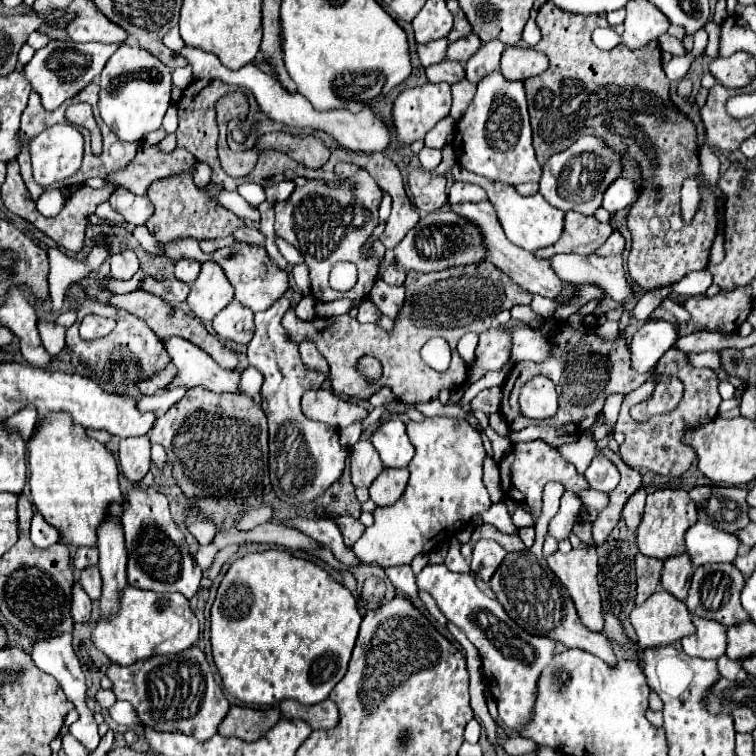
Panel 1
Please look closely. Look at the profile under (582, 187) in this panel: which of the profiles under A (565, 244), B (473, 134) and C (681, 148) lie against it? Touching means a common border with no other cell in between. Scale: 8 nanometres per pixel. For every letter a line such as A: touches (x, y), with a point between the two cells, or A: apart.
A: touches (579, 212)
B: touches (541, 173)
C: touches (578, 138)

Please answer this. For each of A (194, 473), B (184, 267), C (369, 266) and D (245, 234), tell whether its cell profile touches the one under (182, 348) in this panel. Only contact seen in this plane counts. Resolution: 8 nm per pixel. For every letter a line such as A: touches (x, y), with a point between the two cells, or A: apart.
A: touches (214, 390)
B: apart
C: apart
D: apart

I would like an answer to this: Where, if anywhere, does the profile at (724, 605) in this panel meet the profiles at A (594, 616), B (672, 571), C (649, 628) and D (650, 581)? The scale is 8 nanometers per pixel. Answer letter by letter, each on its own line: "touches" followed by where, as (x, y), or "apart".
A: apart
B: touches (689, 584)
C: touches (687, 608)
D: apart

